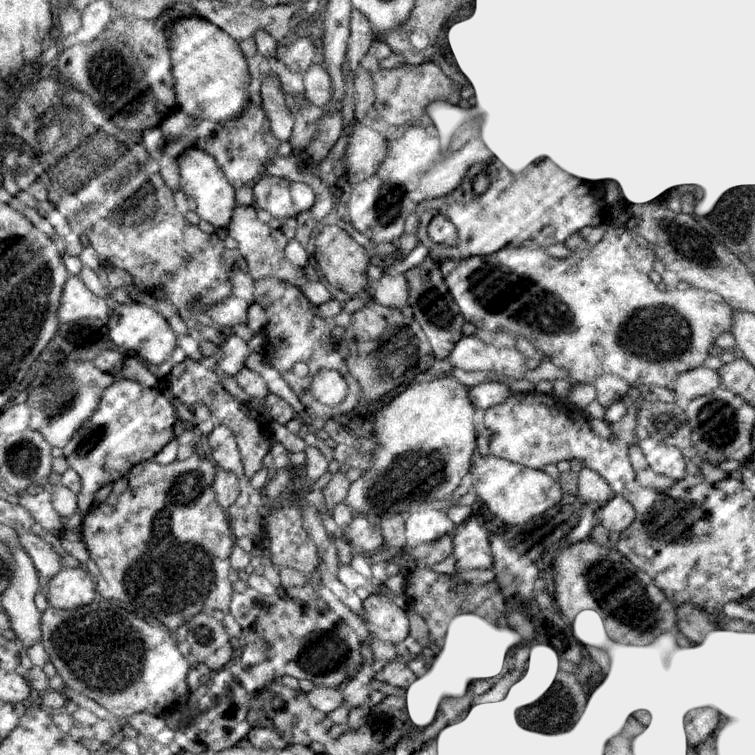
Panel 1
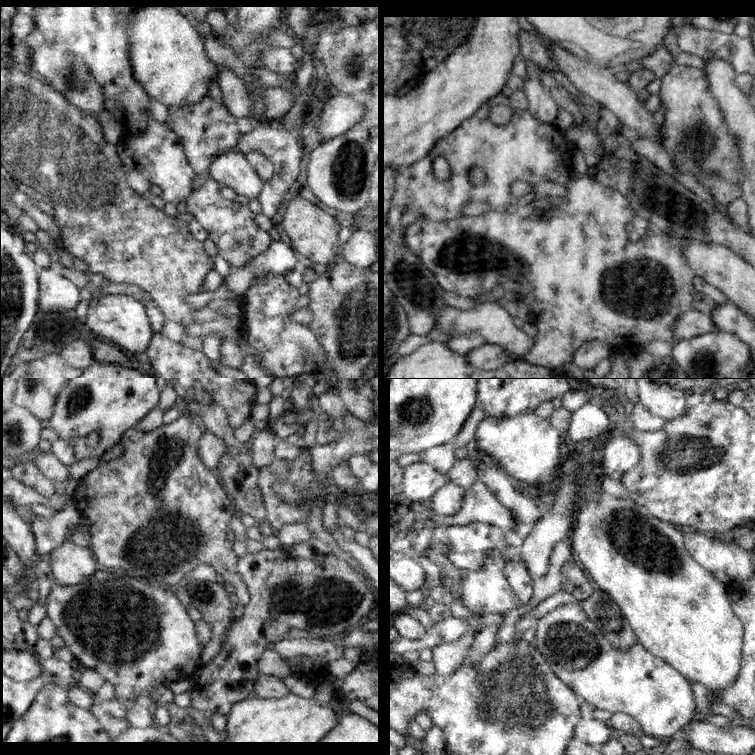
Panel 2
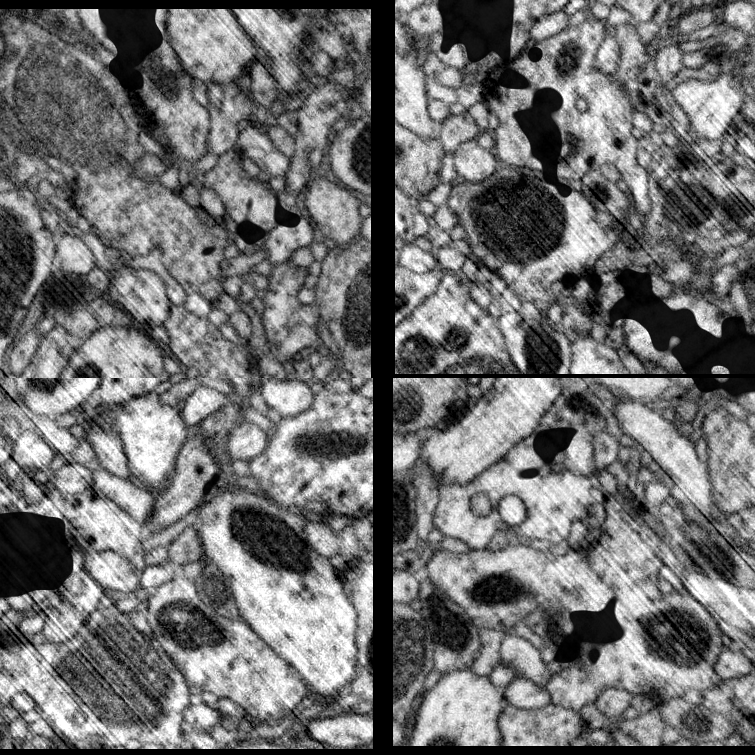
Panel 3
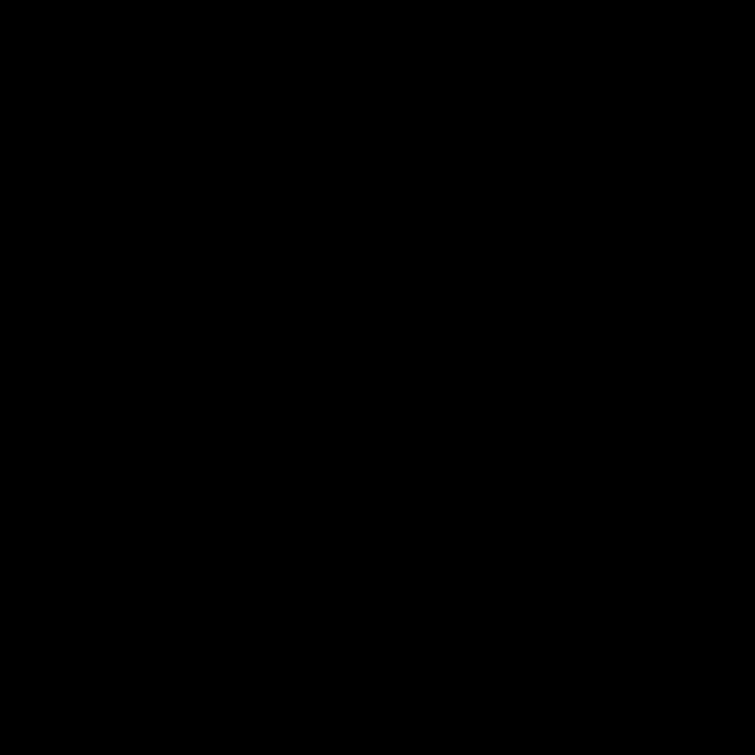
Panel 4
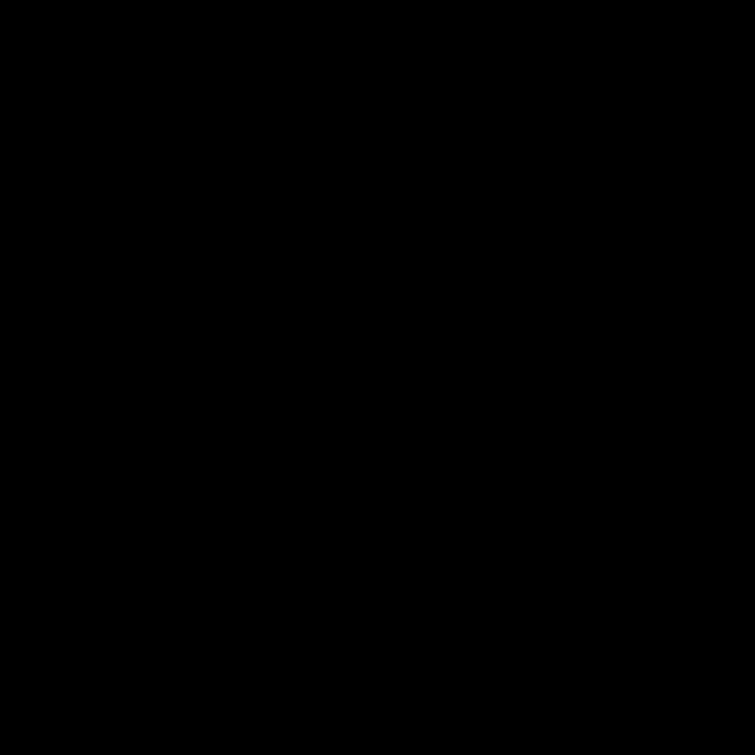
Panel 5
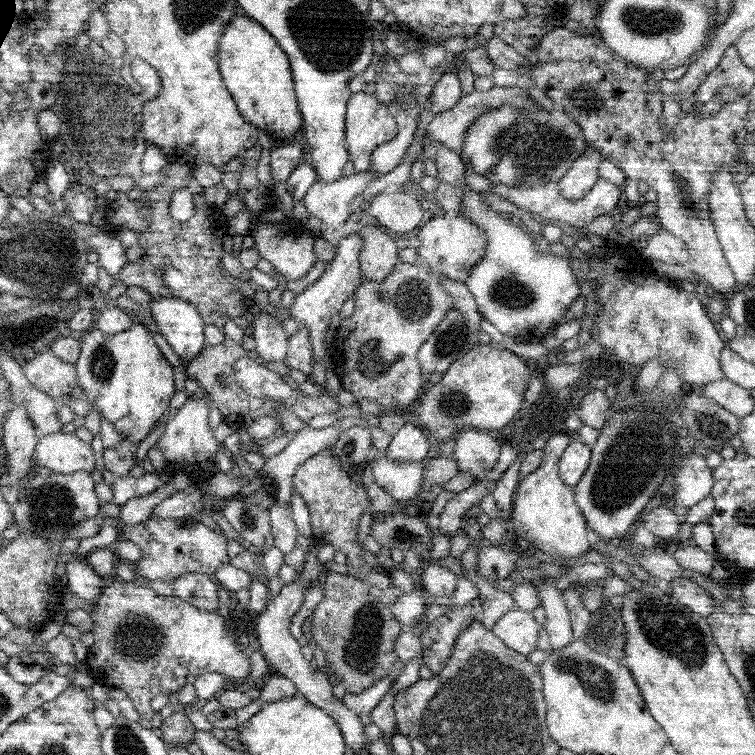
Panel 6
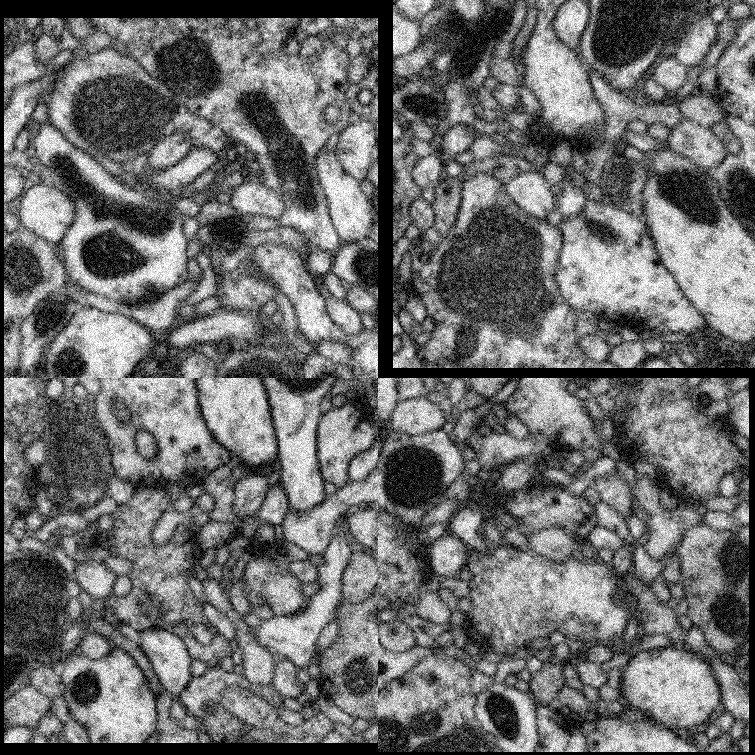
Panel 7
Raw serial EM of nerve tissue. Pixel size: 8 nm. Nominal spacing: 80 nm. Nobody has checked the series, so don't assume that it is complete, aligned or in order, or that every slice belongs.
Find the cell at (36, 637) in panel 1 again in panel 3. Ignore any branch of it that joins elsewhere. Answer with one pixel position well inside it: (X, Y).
(405, 86)

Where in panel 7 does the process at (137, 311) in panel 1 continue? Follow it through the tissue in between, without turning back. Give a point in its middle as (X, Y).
(167, 651)

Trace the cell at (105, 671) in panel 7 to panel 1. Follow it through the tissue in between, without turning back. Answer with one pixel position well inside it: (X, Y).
(133, 423)

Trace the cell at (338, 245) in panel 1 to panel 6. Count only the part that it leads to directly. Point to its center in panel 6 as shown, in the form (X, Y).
(380, 257)

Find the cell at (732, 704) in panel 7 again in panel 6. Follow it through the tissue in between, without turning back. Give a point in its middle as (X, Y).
(284, 654)

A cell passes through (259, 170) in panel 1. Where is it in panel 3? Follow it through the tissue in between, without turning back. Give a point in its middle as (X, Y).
(229, 104)

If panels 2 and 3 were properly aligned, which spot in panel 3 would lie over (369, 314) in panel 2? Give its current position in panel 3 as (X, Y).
(405, 655)

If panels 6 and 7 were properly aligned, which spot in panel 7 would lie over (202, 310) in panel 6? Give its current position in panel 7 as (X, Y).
(184, 637)

